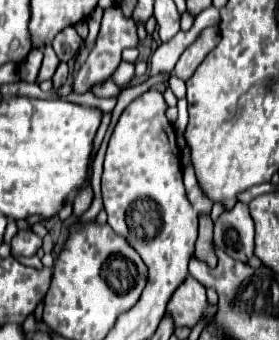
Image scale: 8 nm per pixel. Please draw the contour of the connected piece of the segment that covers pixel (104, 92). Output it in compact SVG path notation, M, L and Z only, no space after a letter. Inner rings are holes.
M105 82L105 84L99 84L93 88L93 94L99 96L99 98L117 98L121 94L121 86L117 86L115 82Z

